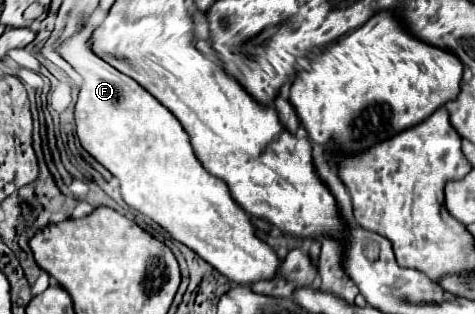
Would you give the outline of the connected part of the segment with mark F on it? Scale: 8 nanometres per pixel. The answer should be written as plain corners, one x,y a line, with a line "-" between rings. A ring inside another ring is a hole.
92,28
78,32
70,36
66,42
62,42
58,50
60,56
84,78
84,84
80,88
80,96
76,102
76,116
74,116
76,136
82,148
90,156
94,156
114,178
118,178
122,188
122,198
128,206
150,216
164,230
168,230
174,240
192,248
202,260
206,260
222,276
226,276
232,282
248,284
248,286
258,280
276,278
280,268
280,260
276,252
262,238
256,236
250,216
244,212
240,204
232,200
226,182
208,174
204,166
196,160
194,148
190,144
190,136
186,134
178,118
168,108
164,108
154,96
150,96
150,92
146,92
138,82
134,82
132,78
124,76
102,58
98,58
90,50
90,44
88,44
90,36
92,36

